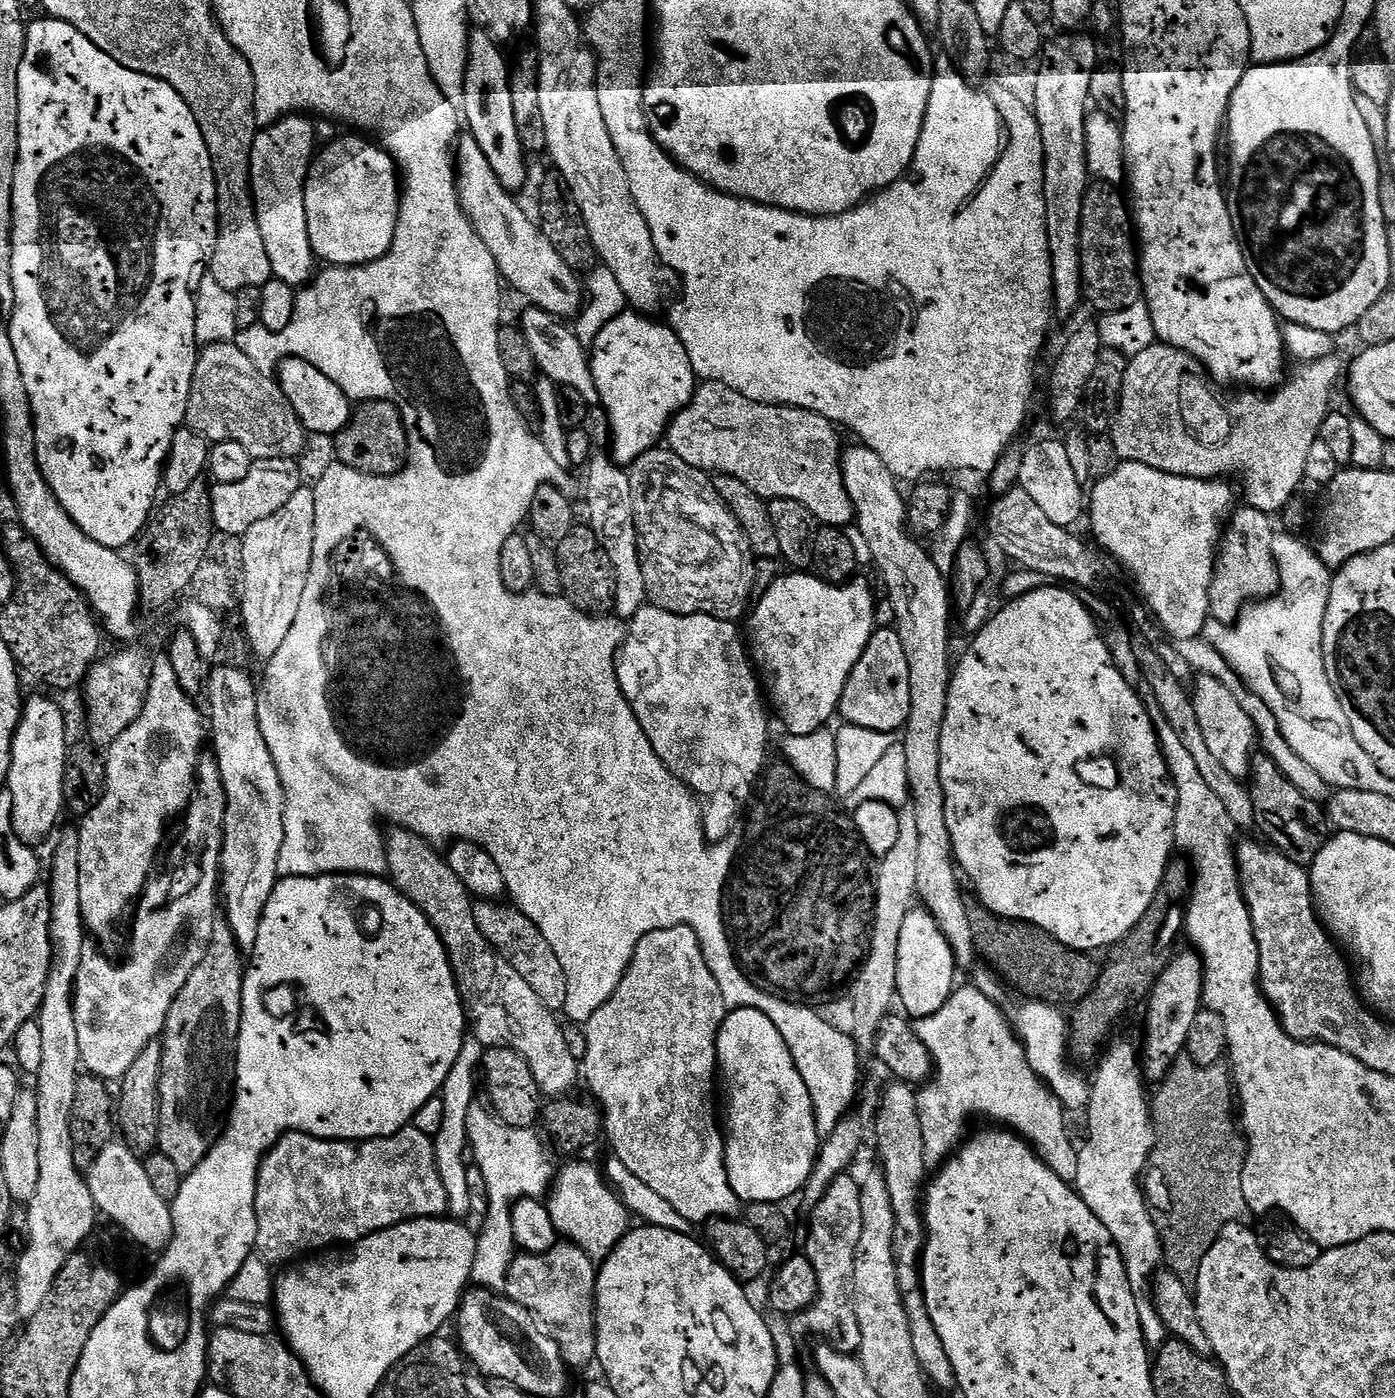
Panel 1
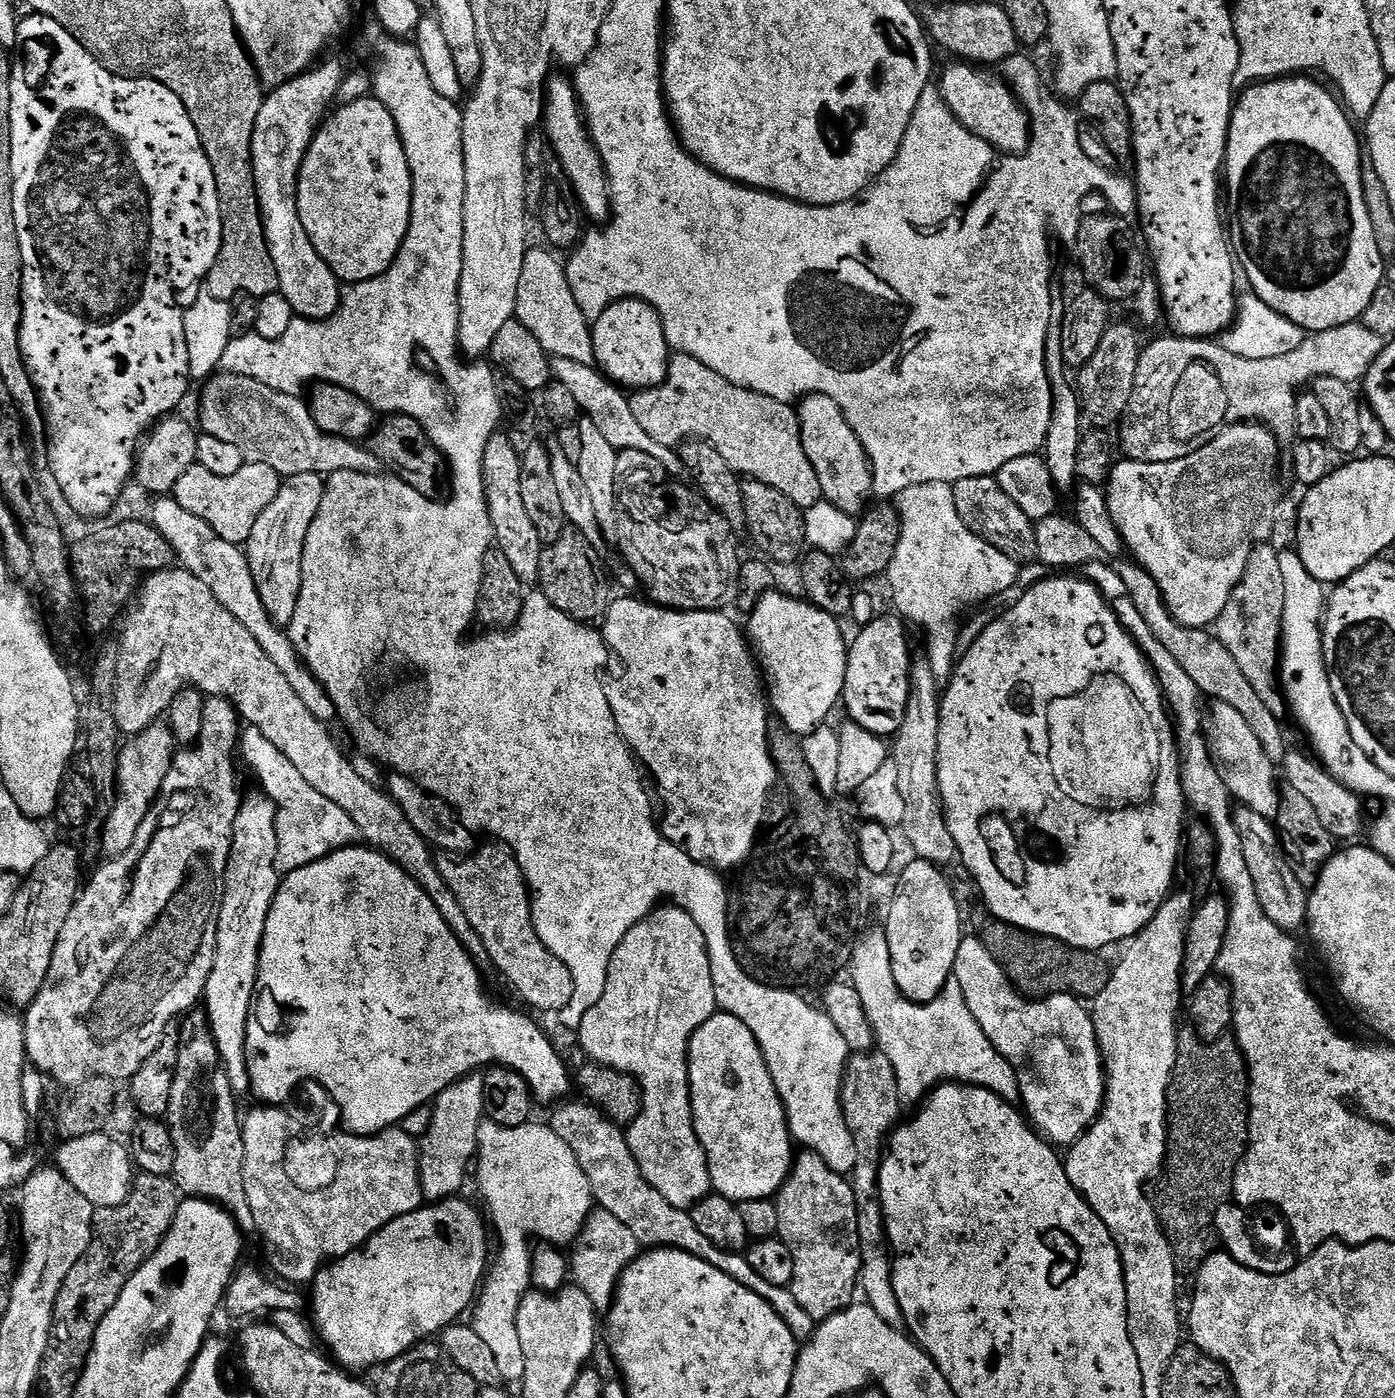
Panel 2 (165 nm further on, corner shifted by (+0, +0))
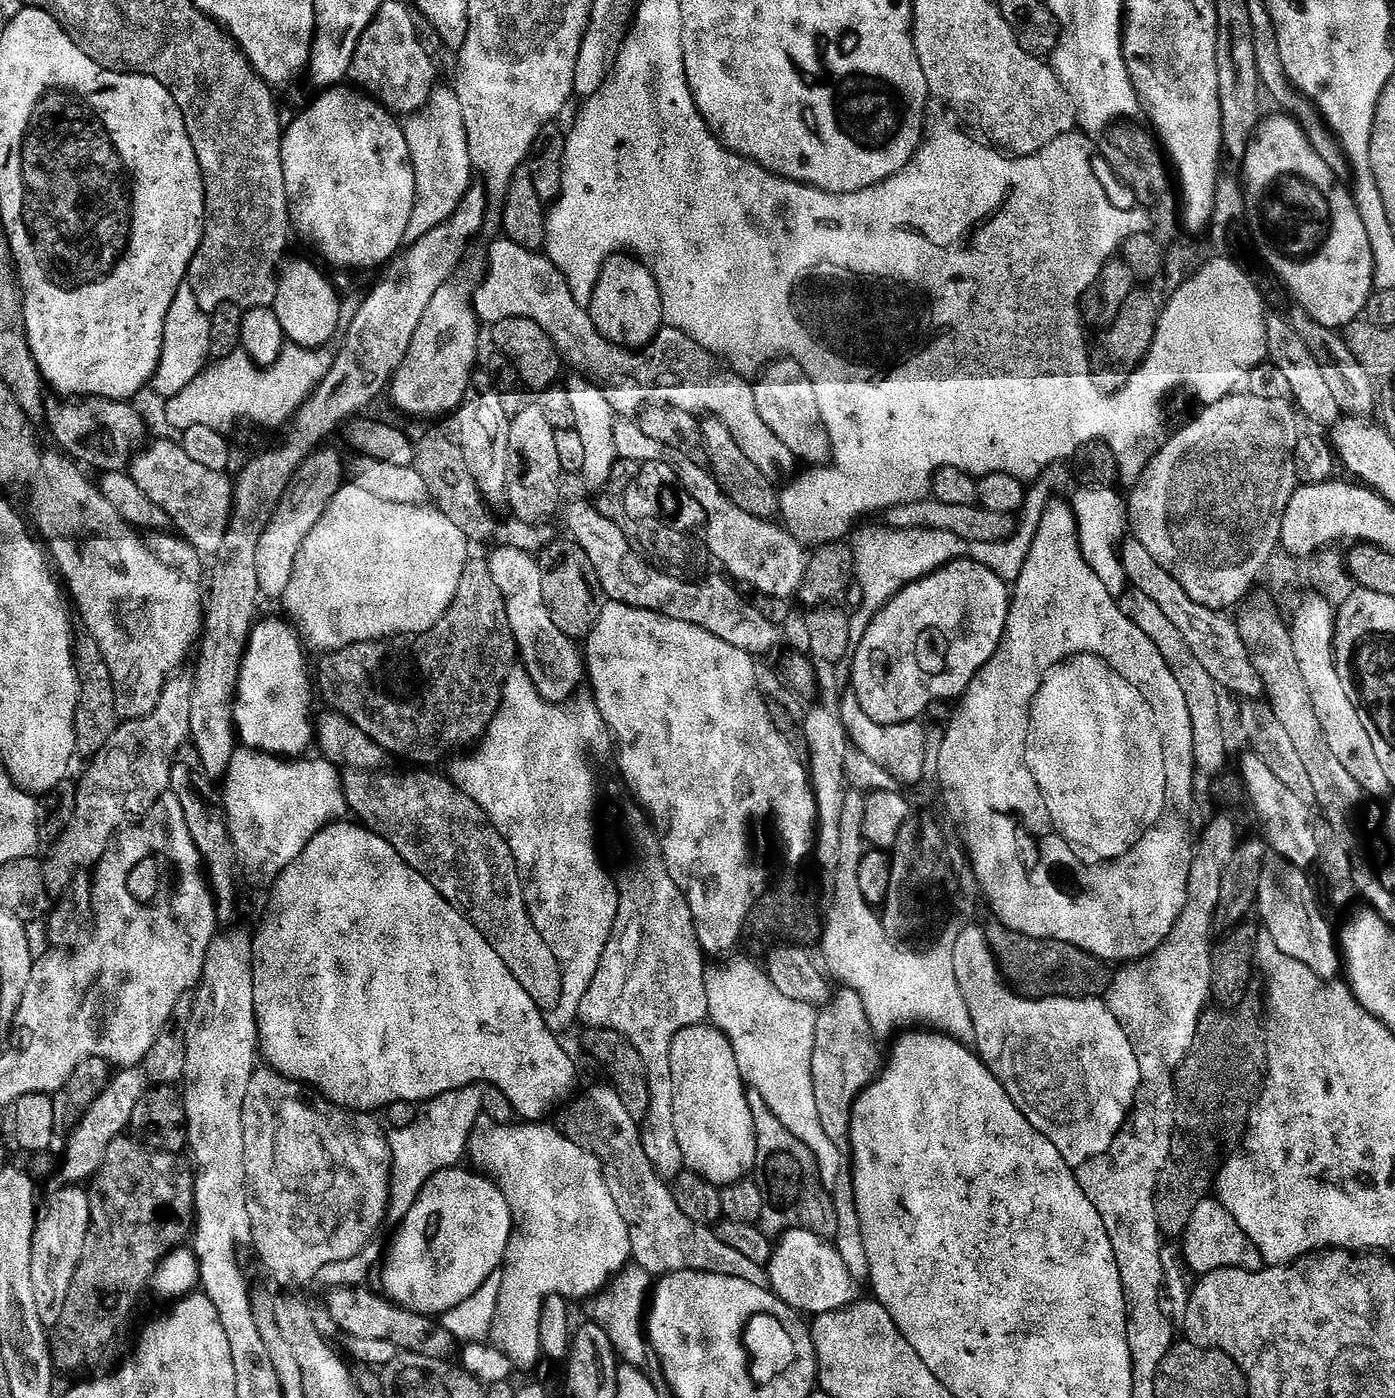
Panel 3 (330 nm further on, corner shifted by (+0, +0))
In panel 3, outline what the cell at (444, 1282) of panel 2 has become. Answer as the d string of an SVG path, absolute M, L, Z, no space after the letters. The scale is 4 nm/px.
M460 1166L447 1168L430 1177L414 1206L403 1213L404 1221L392 1245L386 1248L379 1269L383 1295L397 1308L417 1312L425 1318L440 1318L445 1312L454 1310L454 1306L462 1306L466 1298L477 1293L490 1274L501 1271L512 1237L512 1211L506 1198L487 1176L462 1169Z

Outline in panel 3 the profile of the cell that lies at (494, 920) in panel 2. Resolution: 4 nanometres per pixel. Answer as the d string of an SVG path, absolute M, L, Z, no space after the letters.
M412 770L409 776L380 776L384 774L349 771L343 803L363 827L390 842L419 876L479 930L537 1008L545 1014L551 1012L562 998L562 970L530 918L510 846L465 792L449 779L428 772Z

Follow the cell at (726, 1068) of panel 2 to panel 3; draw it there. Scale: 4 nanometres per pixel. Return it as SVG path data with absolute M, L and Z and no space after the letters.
M707 1023L695 1024L670 1042L674 1138L687 1171L709 1184L738 1184L756 1162L754 1120L748 1106L746 1085L722 1032Z

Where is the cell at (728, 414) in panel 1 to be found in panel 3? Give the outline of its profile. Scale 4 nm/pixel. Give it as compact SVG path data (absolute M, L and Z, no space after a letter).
M499 239L488 252L488 277L481 282L472 300L470 296L470 307L481 325L491 326L506 318L530 318L530 322L538 322L550 334L561 357L581 368L587 379L599 384L613 413L621 417L635 417L645 407L644 396L656 406L693 414L708 412L704 414L720 420L730 430L734 442L738 442L738 450L762 470L767 480L779 481L779 476L787 477L787 472L797 467L796 457L778 442L770 426L762 422L754 406L753 385L744 384L743 375L728 370L719 372L708 361L710 353L677 328L661 327L656 337L639 350L625 350L612 344L597 330L587 311L572 300L566 278L548 261L547 255L522 248L513 240Z

